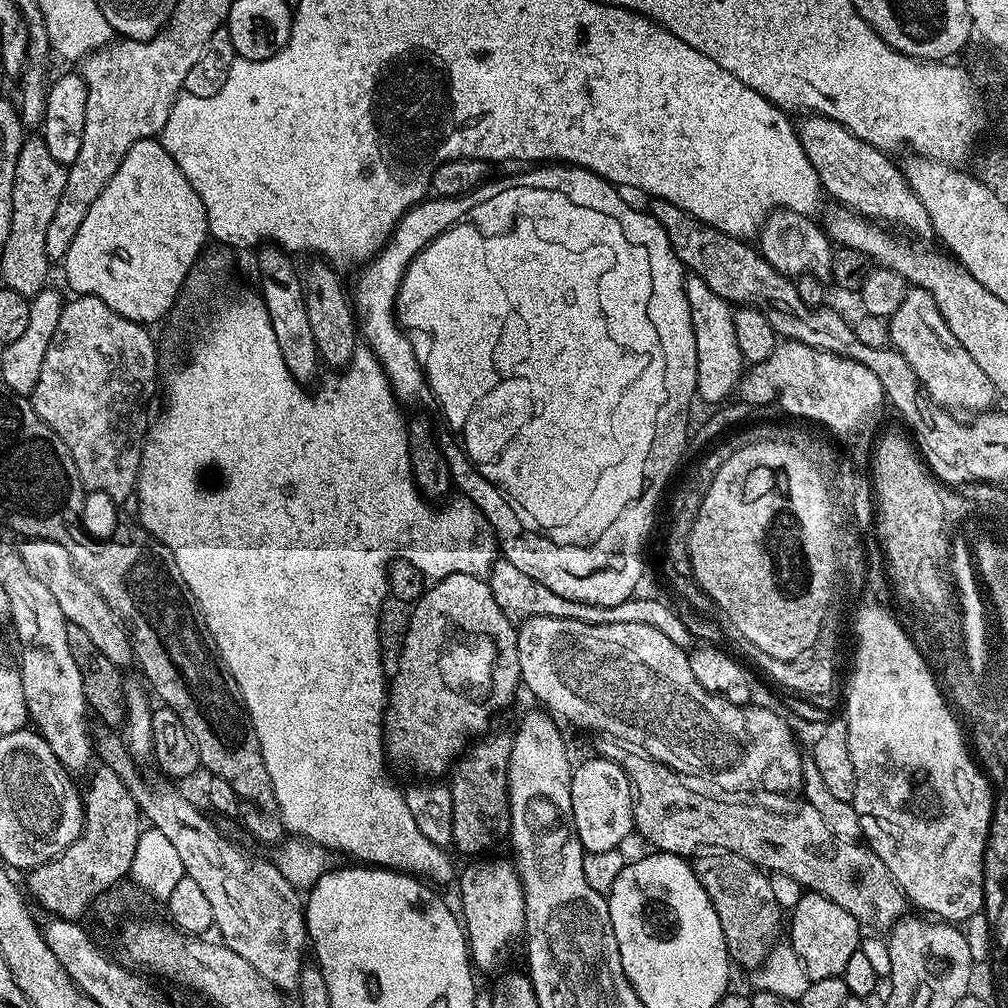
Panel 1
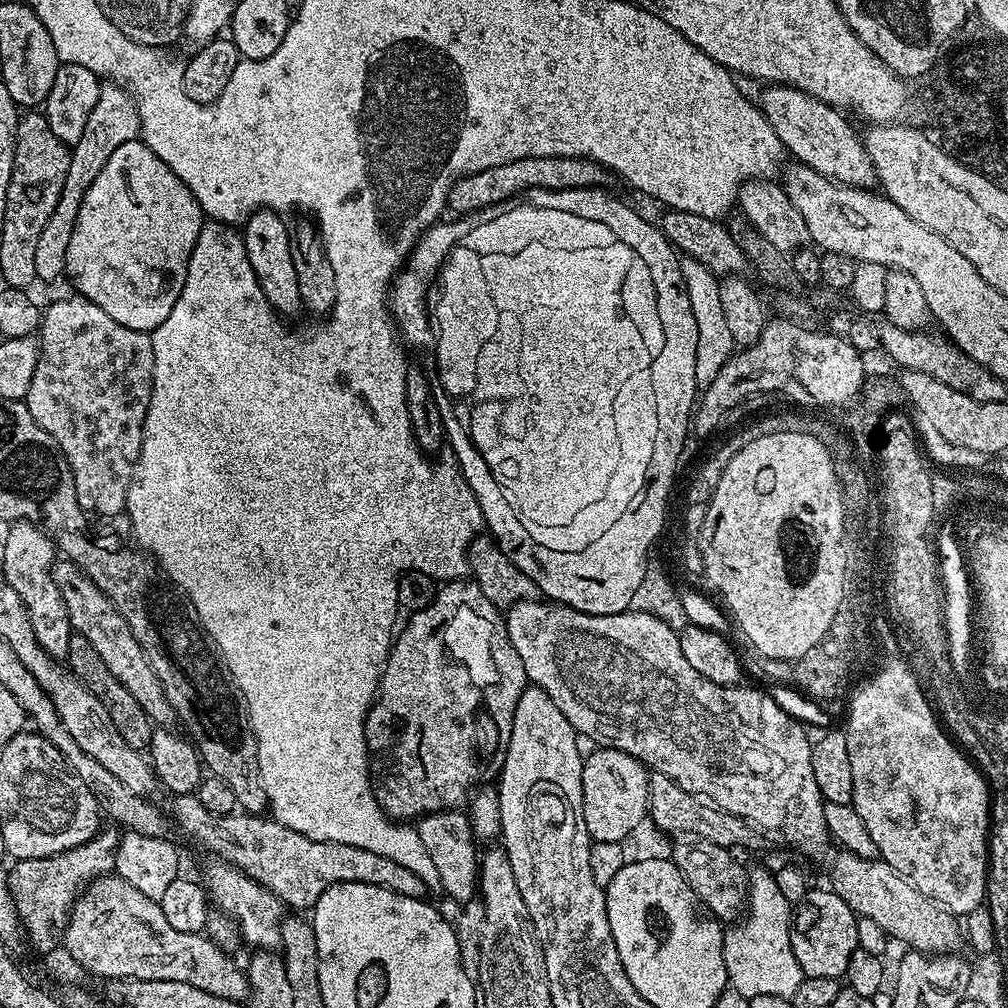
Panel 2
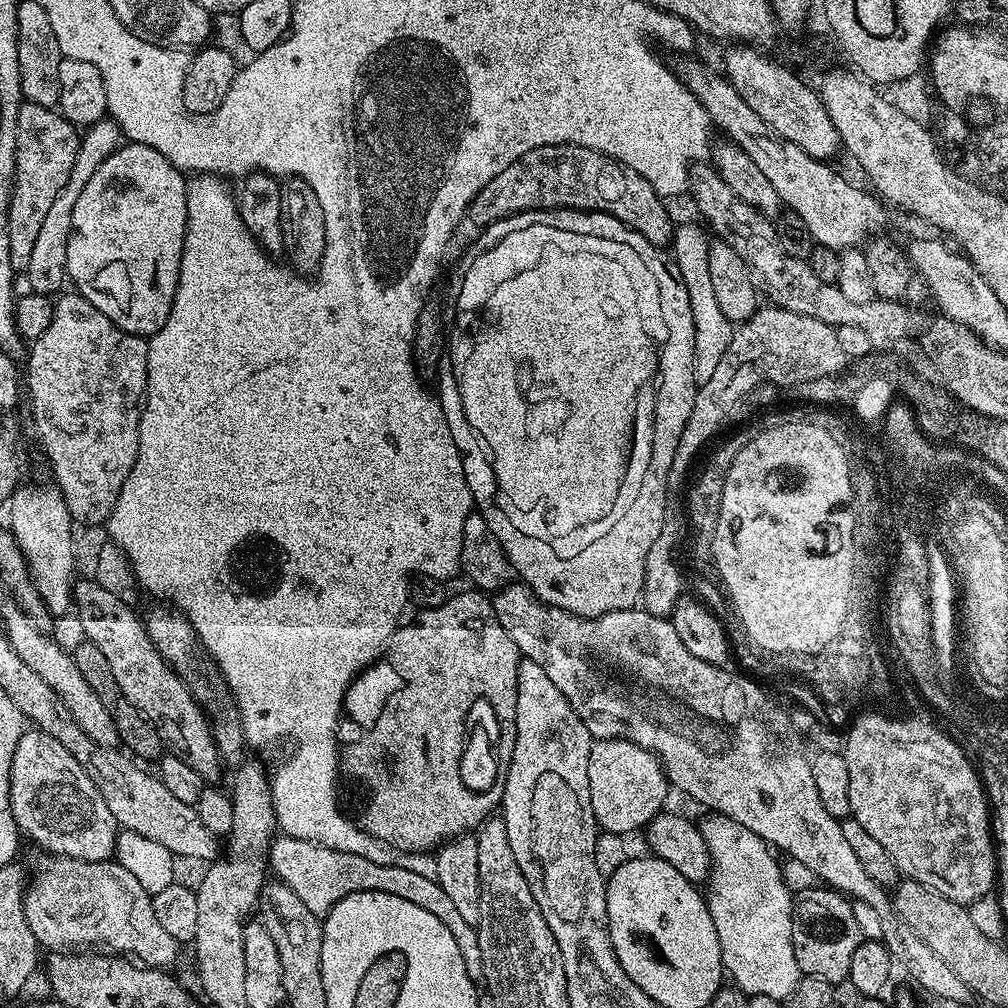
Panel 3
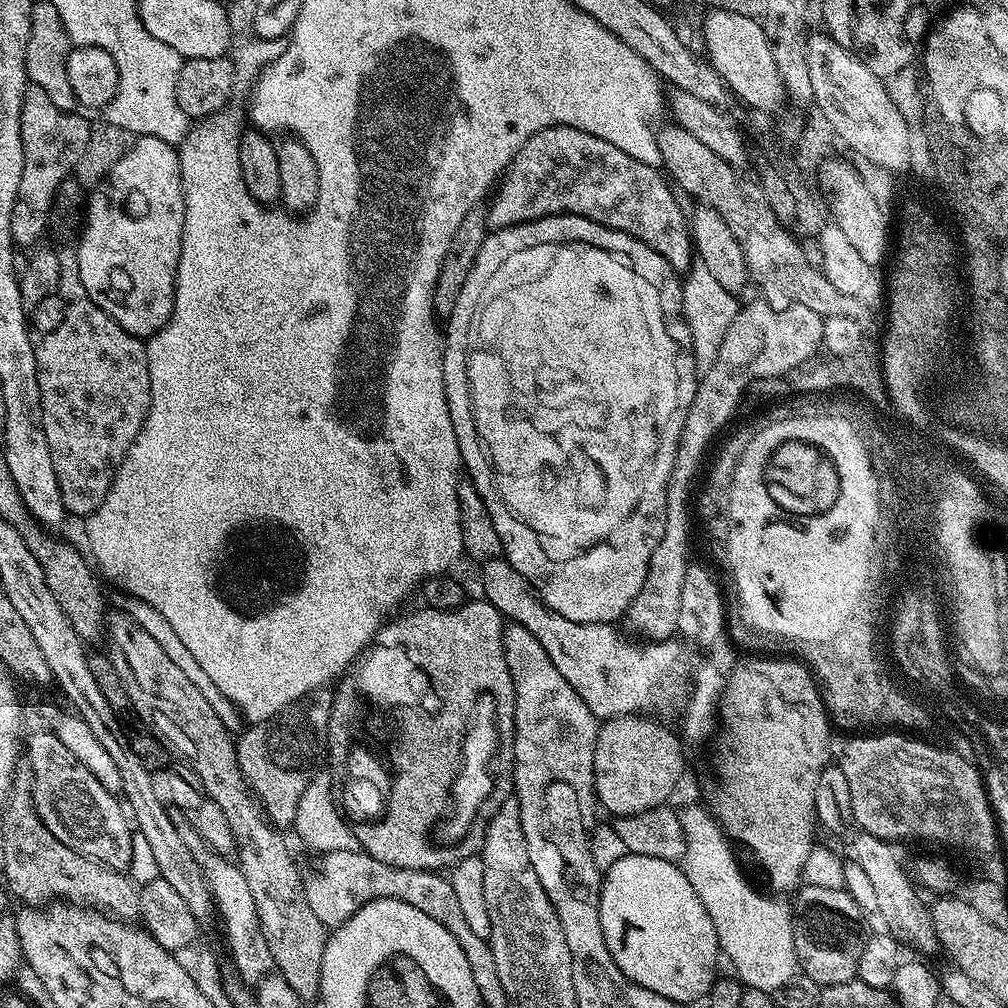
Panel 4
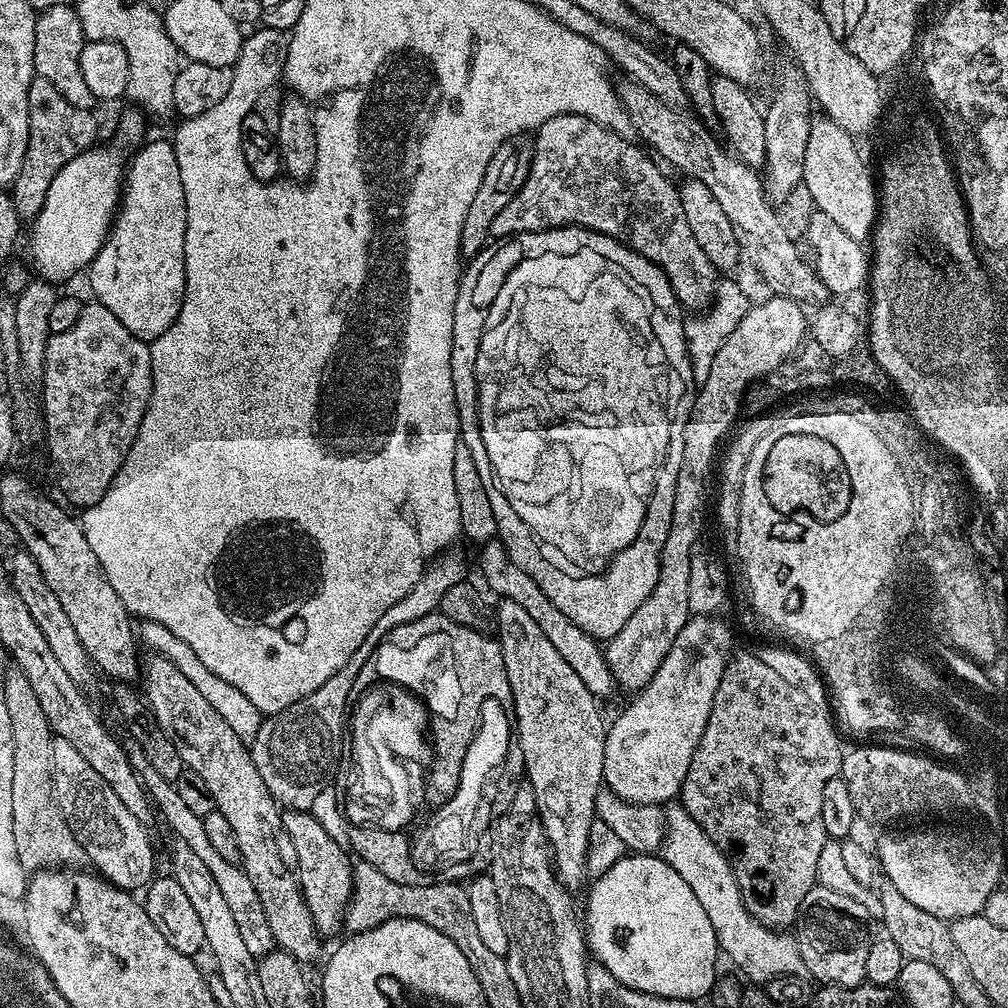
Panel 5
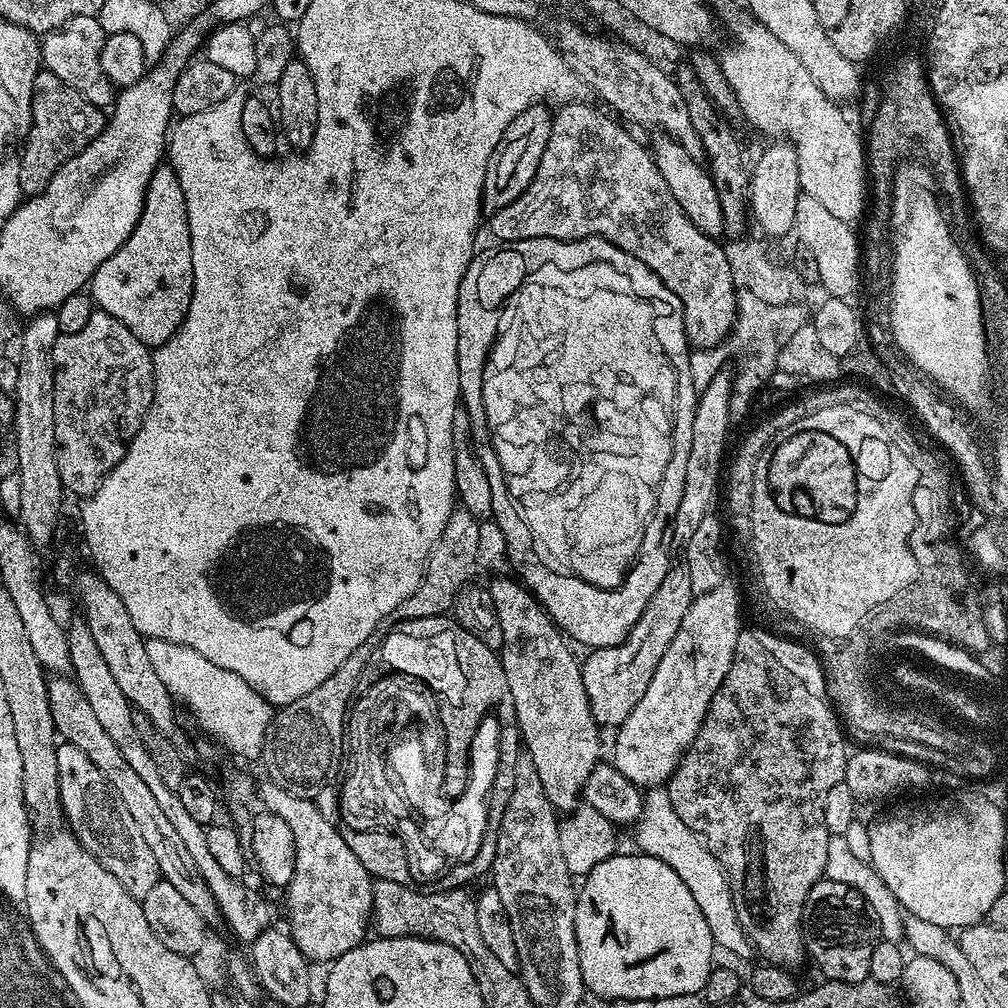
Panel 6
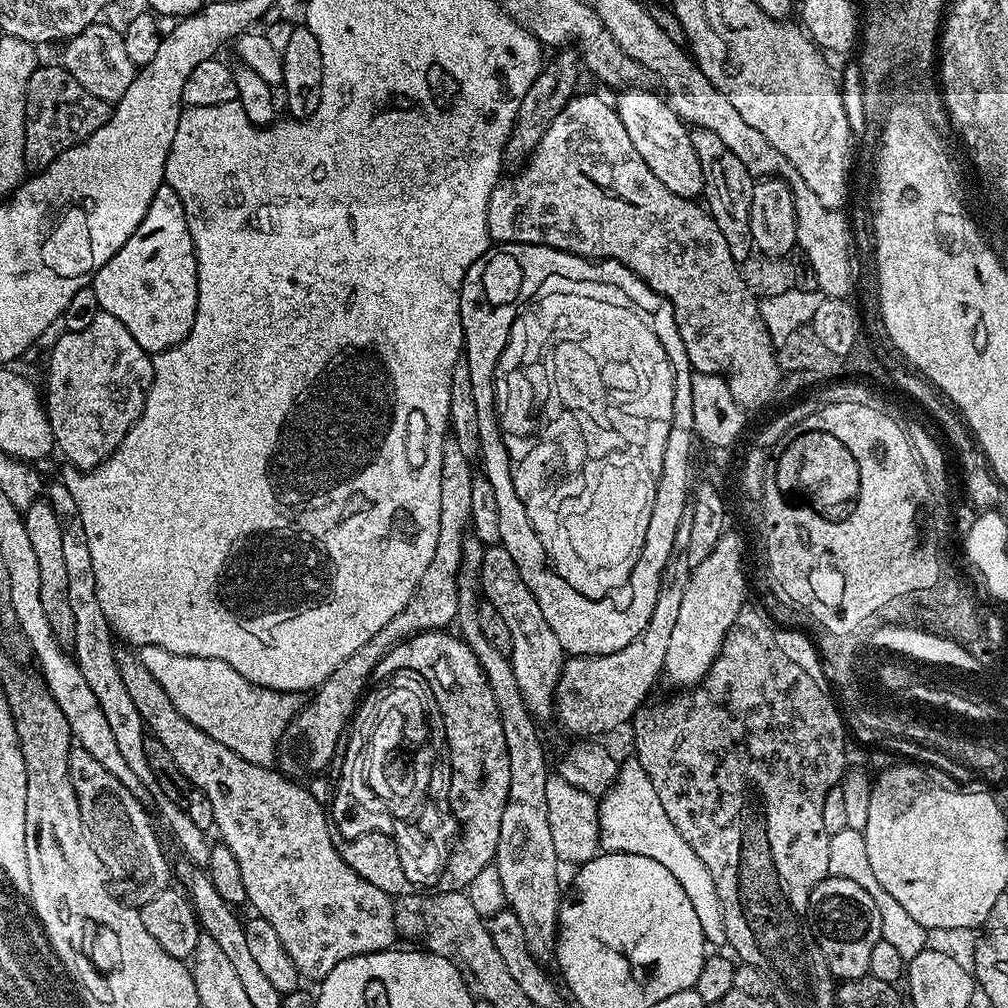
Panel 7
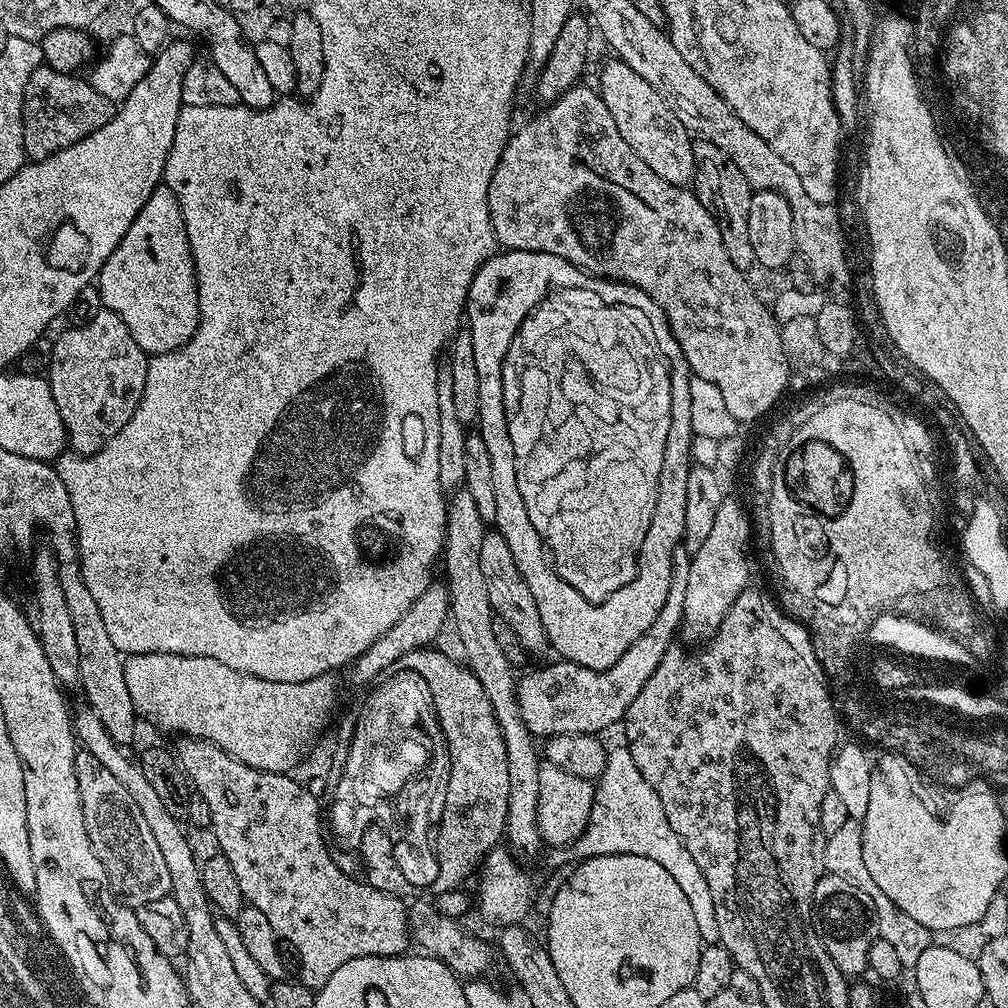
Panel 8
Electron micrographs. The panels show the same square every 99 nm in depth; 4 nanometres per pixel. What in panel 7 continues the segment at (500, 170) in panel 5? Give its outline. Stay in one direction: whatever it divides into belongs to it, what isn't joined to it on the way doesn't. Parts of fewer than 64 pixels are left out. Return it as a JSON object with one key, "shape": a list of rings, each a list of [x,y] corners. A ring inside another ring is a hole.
{"shape":[[[568,46],[557,51],[553,56],[556,57],[549,64],[547,61],[541,67],[538,78],[530,82],[530,90],[526,90],[522,98],[522,106],[518,110],[516,122],[512,126],[512,132],[508,135],[508,141],[504,147],[502,164],[505,169],[508,167],[512,168],[508,170],[519,170],[528,163],[532,151],[536,149],[538,142],[542,142],[542,134],[546,134],[550,122],[558,118],[558,110],[562,110],[562,106],[566,106],[566,102],[577,95],[576,83],[580,80],[580,72],[582,73],[579,51],[575,47]]]}

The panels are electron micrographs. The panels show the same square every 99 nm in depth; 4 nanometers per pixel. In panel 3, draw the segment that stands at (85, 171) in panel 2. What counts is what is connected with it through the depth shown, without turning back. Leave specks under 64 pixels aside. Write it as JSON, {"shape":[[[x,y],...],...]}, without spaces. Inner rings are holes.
{"shape":[[[111,118],[98,121],[83,133],[78,146],[78,158],[74,158],[74,170],[70,170],[70,178],[66,178],[66,186],[62,186],[58,198],[54,198],[50,211],[46,213],[38,238],[34,242],[34,250],[30,253],[30,266],[26,270],[26,276],[28,276],[27,287],[31,291],[52,296],[65,287],[63,284],[66,284],[66,242],[70,242],[74,202],[78,202],[78,194],[82,194],[86,182],[90,182],[94,170],[98,170],[98,166],[102,166],[102,162],[106,162],[106,158],[110,158],[110,154],[121,147],[121,144],[122,133],[115,120]]]}

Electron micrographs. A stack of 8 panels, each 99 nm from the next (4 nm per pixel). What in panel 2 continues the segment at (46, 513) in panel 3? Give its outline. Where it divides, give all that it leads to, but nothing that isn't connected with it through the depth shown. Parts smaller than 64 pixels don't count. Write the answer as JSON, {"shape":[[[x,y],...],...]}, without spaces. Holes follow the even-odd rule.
{"shape":[[[13,520],[7,525],[7,528],[8,533],[4,536],[4,564],[2,564],[2,570],[6,574],[6,582],[10,582],[10,586],[14,586],[14,590],[18,590],[18,598],[22,598],[22,602],[30,614],[30,622],[34,626],[34,634],[40,645],[51,656],[67,657],[68,643],[74,634],[74,629],[66,614],[66,602],[62,602],[62,594],[58,592],[58,586],[54,586],[54,578],[52,577],[52,566],[58,559],[58,549],[52,543],[52,537],[46,535],[38,524],[32,524],[28,520]]]}

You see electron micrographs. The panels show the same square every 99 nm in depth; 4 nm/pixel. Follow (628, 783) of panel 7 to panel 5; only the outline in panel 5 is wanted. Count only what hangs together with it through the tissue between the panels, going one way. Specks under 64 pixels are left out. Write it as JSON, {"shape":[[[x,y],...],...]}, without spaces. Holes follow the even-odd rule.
{"shape":[[[679,802],[669,803],[664,808],[664,822],[666,831],[662,845],[662,858],[671,868],[678,870],[678,874],[682,874],[682,878],[686,878],[690,890],[694,890],[694,895],[698,897],[698,902],[702,902],[702,910],[706,910],[706,918],[710,918],[710,926],[714,926],[714,934],[716,935],[719,951],[723,955],[725,952],[741,968],[739,971],[745,977],[748,975],[752,979],[749,981],[752,982],[763,982],[774,976],[803,973],[804,963],[798,954],[795,935],[777,934],[773,929],[765,928],[763,924],[759,924],[749,914],[742,902],[742,894],[738,890],[738,882],[736,881],[735,874],[732,872],[732,865],[728,863],[728,857],[709,838],[706,830],[702,830],[700,823],[687,812],[683,804]]]}

